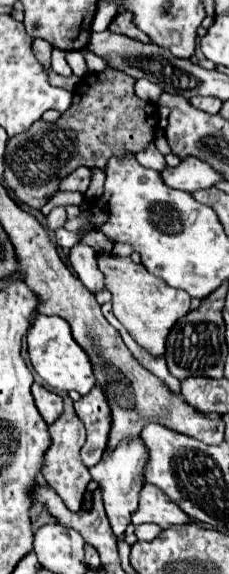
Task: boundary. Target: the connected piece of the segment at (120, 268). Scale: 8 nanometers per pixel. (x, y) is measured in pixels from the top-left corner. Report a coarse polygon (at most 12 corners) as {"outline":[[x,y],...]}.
{"outline":[[99,255],[113,313],[151,355],[189,295],[129,257]]}

